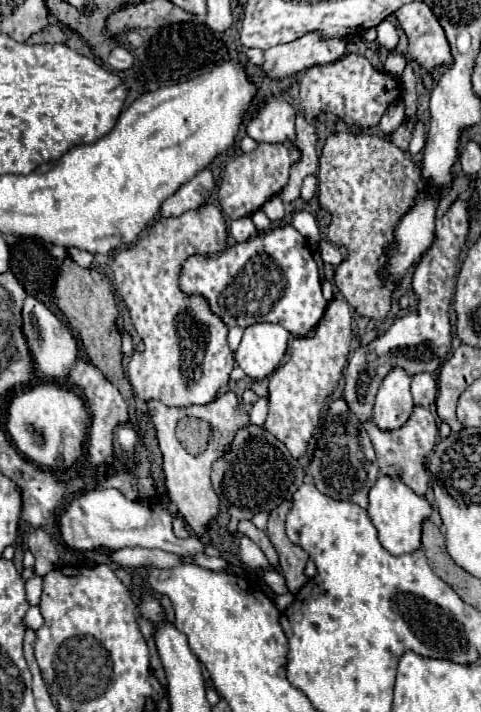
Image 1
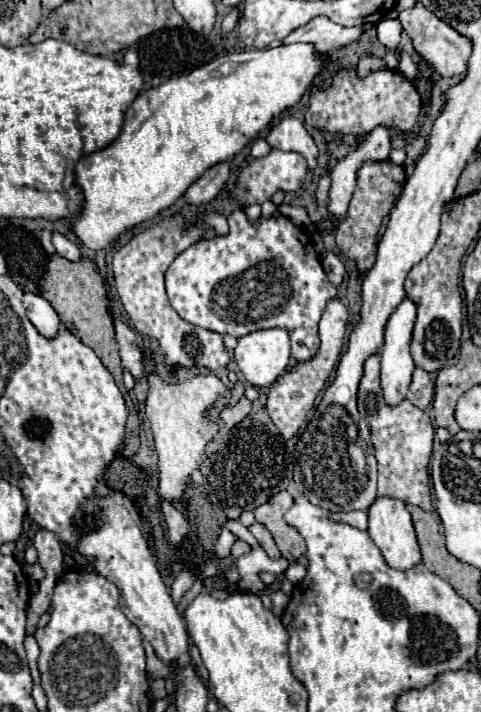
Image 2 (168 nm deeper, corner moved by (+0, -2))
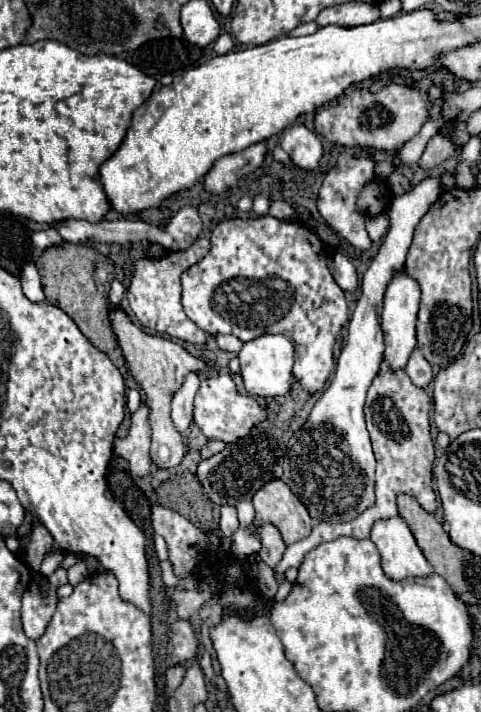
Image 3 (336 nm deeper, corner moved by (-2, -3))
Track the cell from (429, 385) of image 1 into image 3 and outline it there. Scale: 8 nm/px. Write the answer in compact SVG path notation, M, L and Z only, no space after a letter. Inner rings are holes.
M415 347L415 351L411 353L411 359L407 361L405 367L409 379L417 385L417 387L427 387L433 379L433 371L431 371L431 363L427 359L423 359L419 347Z

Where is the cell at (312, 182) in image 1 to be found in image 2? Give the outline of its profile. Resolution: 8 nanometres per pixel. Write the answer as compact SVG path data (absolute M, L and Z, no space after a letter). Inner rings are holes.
M285 116L279 120L279 124L275 124L269 134L265 136L265 140L269 142L269 146L279 148L279 150L293 150L305 156L309 170L317 168L317 146L313 142L313 138L309 136L309 132L305 130L303 122L293 118L293 116Z

